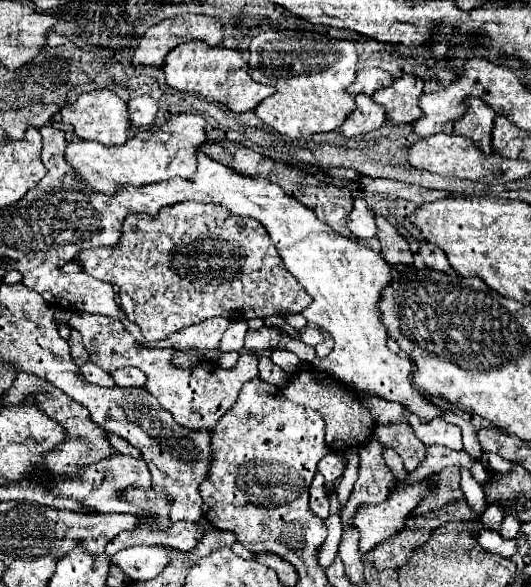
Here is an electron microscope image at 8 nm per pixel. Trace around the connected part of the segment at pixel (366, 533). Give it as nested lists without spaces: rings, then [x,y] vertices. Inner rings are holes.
[[[426,481],[414,485],[398,485],[384,503],[360,507],[354,517],[354,525],[360,531],[360,553],[374,549],[378,543],[402,531],[410,511],[420,503],[424,495],[432,491],[432,487],[434,483]]]

